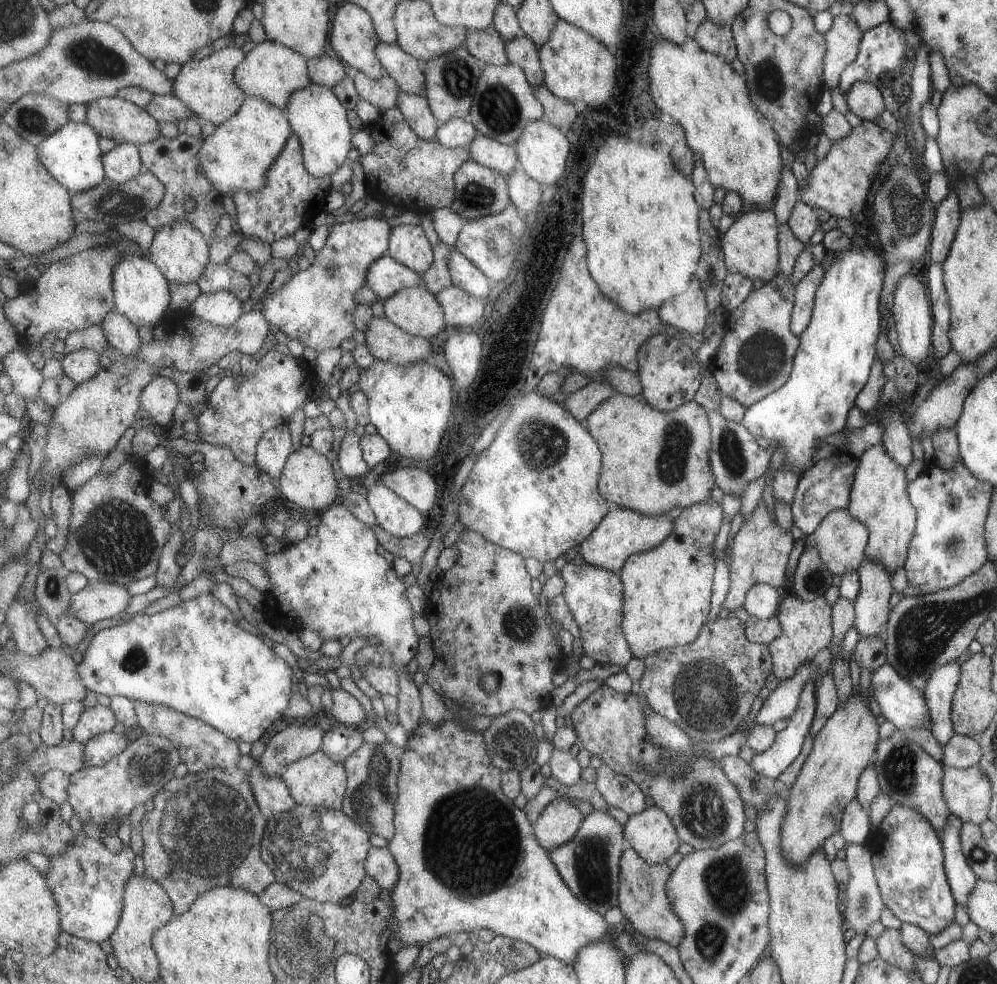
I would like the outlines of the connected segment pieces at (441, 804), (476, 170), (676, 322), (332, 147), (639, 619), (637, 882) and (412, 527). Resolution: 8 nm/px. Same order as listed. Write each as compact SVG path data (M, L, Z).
M449 712L444 723L435 726L427 720L421 721L417 730L409 735L406 750L401 754L402 767L400 770L398 785L399 796L395 802L396 815L394 823L396 826L395 836L388 841L388 847L391 849L395 860L400 868L398 883L391 891L391 899L393 904L393 916L387 928L392 929L391 938L400 940L401 947L411 946L411 944L419 945L420 948L429 944L432 940L441 938L442 936L455 937L460 932L478 931L480 928L489 928L497 935L501 935L516 941L534 945L537 951L542 955L555 957L557 960L563 961L566 965L577 962L578 952L586 946L587 943L593 943L595 939L606 939L610 935L610 928L605 923L602 915L596 913L588 905L578 900L566 887L566 883L562 880L561 874L558 872L550 855L547 856L547 850L539 844L535 838L529 818L526 813L517 810L513 806L511 799L506 796L501 787L501 771L494 765L493 759L488 751L486 736L484 731L470 729L466 727L463 721Z
M473 159L456 172L456 197L450 206L465 221L497 214L510 200L506 177Z
M694 274L682 293L663 303L656 311L665 324L674 326L676 330L685 330L691 335L701 333L708 310L701 283Z
M311 83L307 88L299 89L291 95L285 111L294 134L302 140L305 164L314 177L328 177L339 166L348 163L347 154L354 148L353 128L347 118L347 108L331 91L331 87Z
M711 497L681 509L675 518L674 528L657 547L629 556L617 575L624 592L622 631L635 658L644 659L652 652L671 647L682 647L698 638L699 627L709 612L713 554L711 546L721 524L721 505Z
M625 845L618 860L616 906L635 932L646 936L647 939L659 939L675 947L682 940L684 928L680 918L675 916L666 896L665 884L671 871L670 865L666 862L647 864L634 849Z
M377 481L368 490L367 498L375 511L377 522L399 538L416 535L425 526L426 515L387 485Z

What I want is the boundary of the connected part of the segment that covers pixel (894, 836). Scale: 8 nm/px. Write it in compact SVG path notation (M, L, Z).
M893 805L879 823L875 844L871 840L870 861L883 904L902 922L919 925L926 934L937 934L953 923L954 898L951 898L949 881L946 879L945 856L942 843L933 825L918 810L905 805Z

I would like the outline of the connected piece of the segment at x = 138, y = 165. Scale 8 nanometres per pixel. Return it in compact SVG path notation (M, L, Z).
M123 143L116 145L104 156L106 176L118 183L127 182L139 173L142 168L140 145Z

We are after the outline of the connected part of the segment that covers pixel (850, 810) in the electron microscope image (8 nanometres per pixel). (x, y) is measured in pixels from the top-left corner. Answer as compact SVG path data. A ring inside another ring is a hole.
M856 798L851 799L842 812L841 826L838 830L840 835L845 839L846 844L863 844L869 829L868 811L859 804Z

